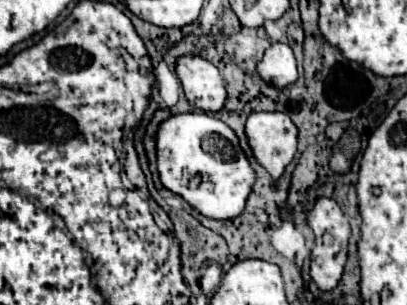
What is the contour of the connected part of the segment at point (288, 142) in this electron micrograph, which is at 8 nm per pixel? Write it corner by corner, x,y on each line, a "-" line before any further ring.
250,113
246,139
254,159
278,179
296,153
298,129
286,113

